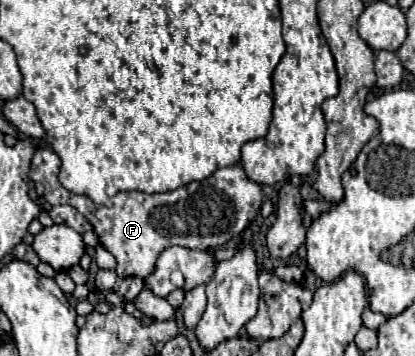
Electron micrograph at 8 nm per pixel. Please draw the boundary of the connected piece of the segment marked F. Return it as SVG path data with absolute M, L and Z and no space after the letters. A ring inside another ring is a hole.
M38 148L34 158L32 158L30 178L34 182L44 184L44 198L50 206L70 204L92 224L100 244L116 258L116 274L120 278L126 278L126 276L146 278L154 270L154 262L156 262L158 254L162 250L170 248L170 246L184 246L184 248L190 248L190 250L216 250L216 248L220 248L232 236L238 236L254 220L254 216L256 216L256 212L260 210L260 204L262 204L262 188L246 176L246 172L240 164L218 168L210 178L206 178L202 182L192 182L188 186L182 186L178 190L164 192L164 194L120 192L120 194L116 194L116 200L114 200L112 206L94 204L86 196L72 194L70 190L66 190L58 182L58 174L60 174L60 158L56 156L56 152L50 150L50 148Z

